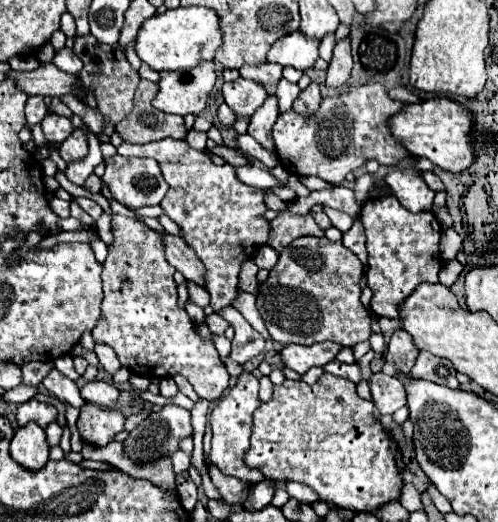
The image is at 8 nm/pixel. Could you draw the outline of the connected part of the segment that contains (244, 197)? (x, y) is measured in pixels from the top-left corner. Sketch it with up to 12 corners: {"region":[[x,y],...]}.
{"region":[[184,140],[122,142],[158,162],[160,202],[206,266],[214,312],[268,244],[266,194]]}

